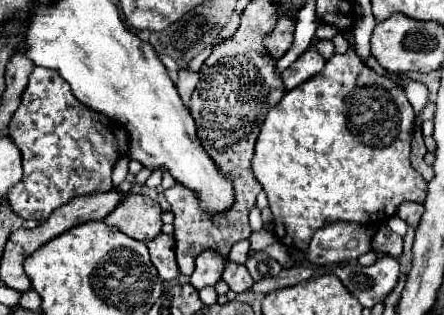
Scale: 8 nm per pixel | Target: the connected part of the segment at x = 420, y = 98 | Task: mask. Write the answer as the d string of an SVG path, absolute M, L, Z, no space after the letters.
M397 75L397 77L405 83L405 93L407 93L407 99L409 99L409 103L411 103L413 111L419 115L419 113L421 113L421 109L425 107L425 103L427 103L427 87L425 87L423 83L409 81L409 79L405 79L403 75Z

